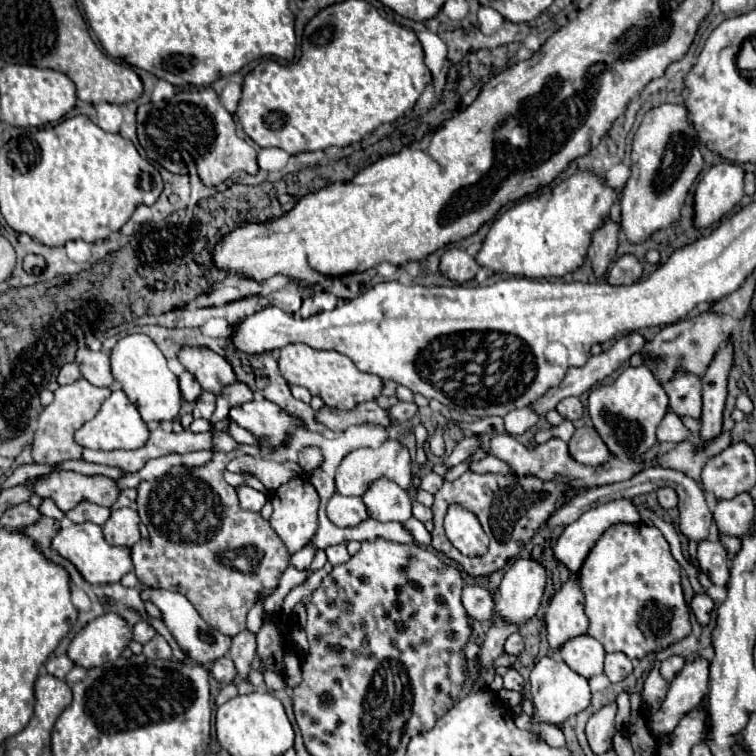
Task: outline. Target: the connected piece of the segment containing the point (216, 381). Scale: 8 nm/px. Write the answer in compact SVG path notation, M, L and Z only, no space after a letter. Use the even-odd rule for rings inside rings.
M183 348L179 352L181 364L199 380L205 392L219 394L229 382L235 382L233 368L219 354L205 348Z

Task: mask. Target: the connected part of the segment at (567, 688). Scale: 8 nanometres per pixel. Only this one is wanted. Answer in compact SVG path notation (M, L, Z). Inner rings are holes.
M561 656L541 658L529 676L531 696L533 696L533 716L531 724L563 724L567 718L579 714L589 706L591 692L583 676L573 672Z

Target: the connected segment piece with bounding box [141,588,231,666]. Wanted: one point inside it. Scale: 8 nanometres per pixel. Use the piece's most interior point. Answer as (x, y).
(196, 638)

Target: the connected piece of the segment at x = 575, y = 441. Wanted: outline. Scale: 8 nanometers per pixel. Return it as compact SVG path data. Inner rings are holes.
M579 428L579 430L575 430L573 438L569 440L569 452L577 462L583 462L583 464L589 464L589 466L599 466L599 464L609 460L609 450L607 450L605 442L601 440L601 436L597 434L595 428ZM583 436L589 436L593 440L593 446L587 448L587 450L583 450L579 446L579 440Z

